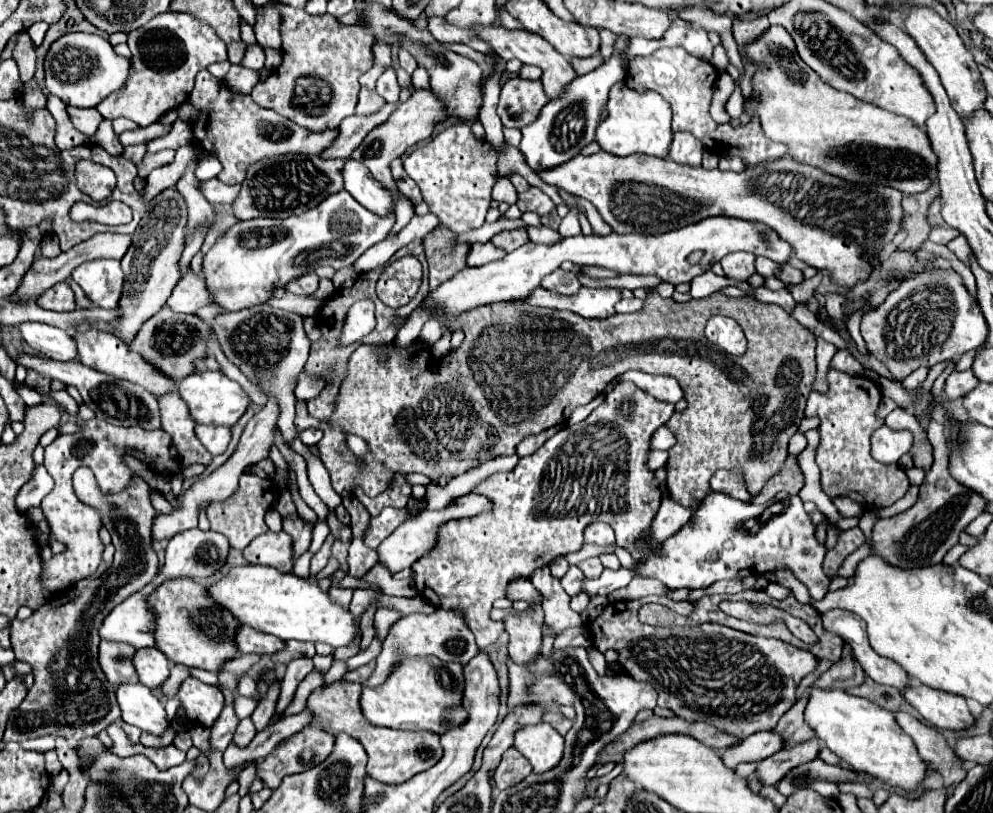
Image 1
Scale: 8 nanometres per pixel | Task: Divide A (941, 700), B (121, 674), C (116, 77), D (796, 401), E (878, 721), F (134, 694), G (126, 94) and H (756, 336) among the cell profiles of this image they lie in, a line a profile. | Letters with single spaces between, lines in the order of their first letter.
A
B
C
D H
E
F
G

